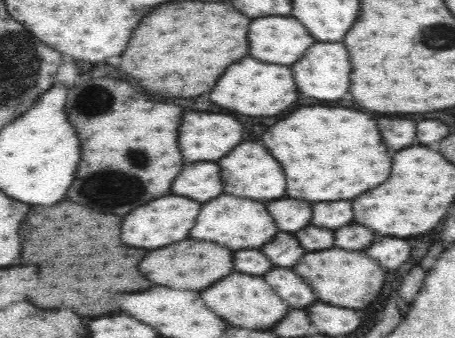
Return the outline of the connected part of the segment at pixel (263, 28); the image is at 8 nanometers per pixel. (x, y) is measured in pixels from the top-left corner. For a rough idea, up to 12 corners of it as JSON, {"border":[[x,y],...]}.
{"border":[[291,16],[249,22],[249,56],[291,66],[315,40]]}

